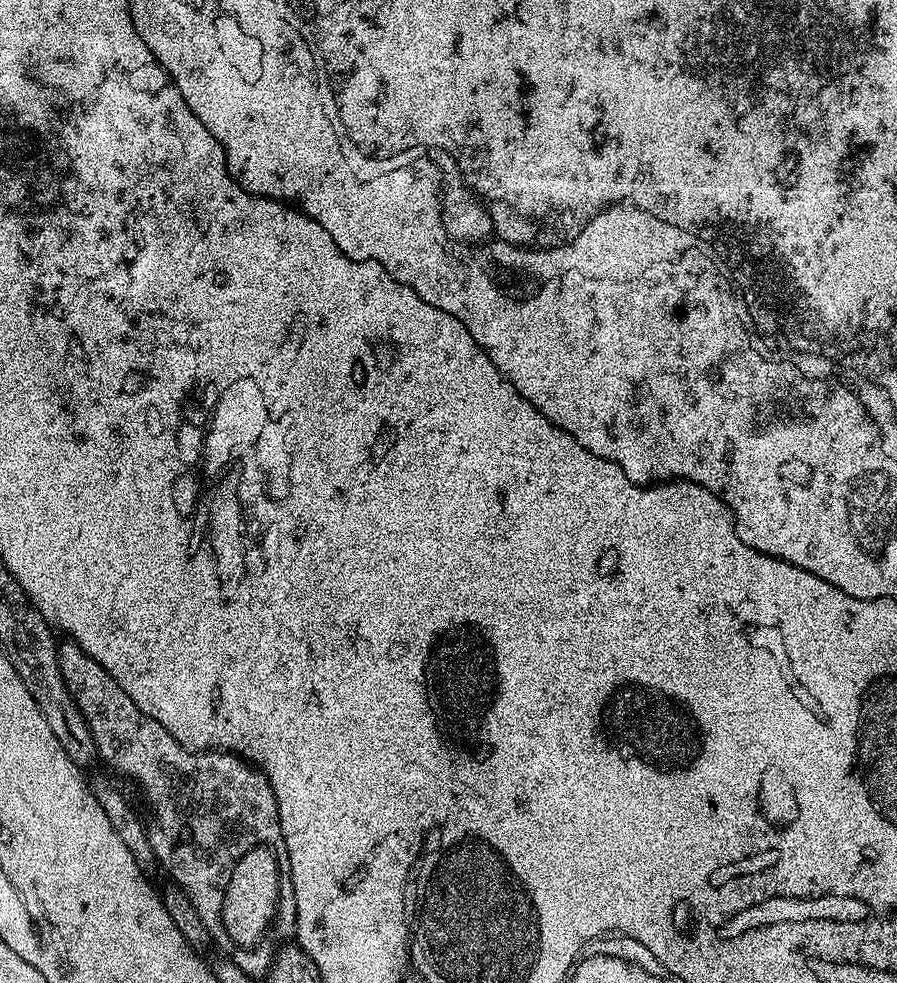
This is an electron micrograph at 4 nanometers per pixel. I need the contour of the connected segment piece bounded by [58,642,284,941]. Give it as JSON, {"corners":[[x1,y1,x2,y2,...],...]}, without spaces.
{"corners":[[71,642,59,645,60,669,68,687,68,693,76,700,90,734,96,743,99,759,105,760,116,772,129,772,140,783,140,792,148,799,152,811,150,820,150,846,154,850,159,867,169,872,171,883,176,884,188,896,197,912,199,927,204,927,216,940,225,939,222,922,224,891,230,882,234,866,252,848,283,845,278,802,274,790,259,768,247,760,219,750,193,750,178,743,154,718,142,714,138,706,114,682,114,678,102,665,94,662,79,646]]}

